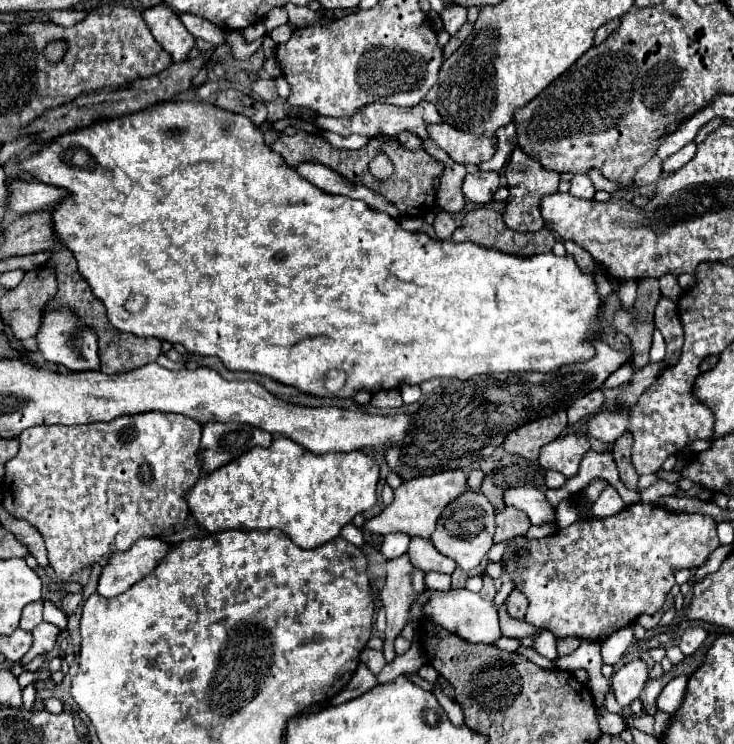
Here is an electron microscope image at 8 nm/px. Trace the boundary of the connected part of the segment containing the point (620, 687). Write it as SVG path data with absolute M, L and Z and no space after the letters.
M634 659L622 665L610 679L616 701L626 707L640 697L640 691L648 679L648 665L642 659Z

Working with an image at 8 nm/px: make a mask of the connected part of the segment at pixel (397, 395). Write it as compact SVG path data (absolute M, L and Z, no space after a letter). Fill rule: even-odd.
M398 388L392 389L392 391L378 391L374 393L372 401L370 401L374 407L380 409L396 408L403 405L401 392Z

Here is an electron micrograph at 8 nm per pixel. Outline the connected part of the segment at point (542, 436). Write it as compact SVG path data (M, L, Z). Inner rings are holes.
M558 411L554 415L518 427L504 439L504 447L510 447L512 453L518 453L526 459L536 459L540 447L552 441L548 437L558 437L566 427L568 427L566 411Z

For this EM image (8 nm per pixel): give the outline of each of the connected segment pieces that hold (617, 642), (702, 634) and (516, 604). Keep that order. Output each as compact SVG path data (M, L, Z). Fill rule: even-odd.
M630 627L612 633L606 641L602 641L602 661L606 665L616 665L632 641L634 641L634 637L632 637Z
M688 627L688 629L682 633L678 647L680 647L680 651L682 651L684 655L692 655L692 653L702 645L704 639L706 639L706 631L704 631L702 627Z
M512 591L506 599L506 611L510 617L514 619L522 619L524 613L526 613L526 607L528 607L528 601L526 597L520 593L520 591Z

